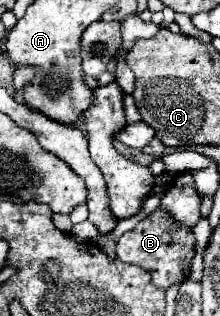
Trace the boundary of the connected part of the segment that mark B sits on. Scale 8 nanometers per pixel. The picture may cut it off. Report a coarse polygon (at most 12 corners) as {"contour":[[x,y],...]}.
{"contour":[[154,210],[116,254],[150,272],[156,288],[182,284],[194,234]]}

